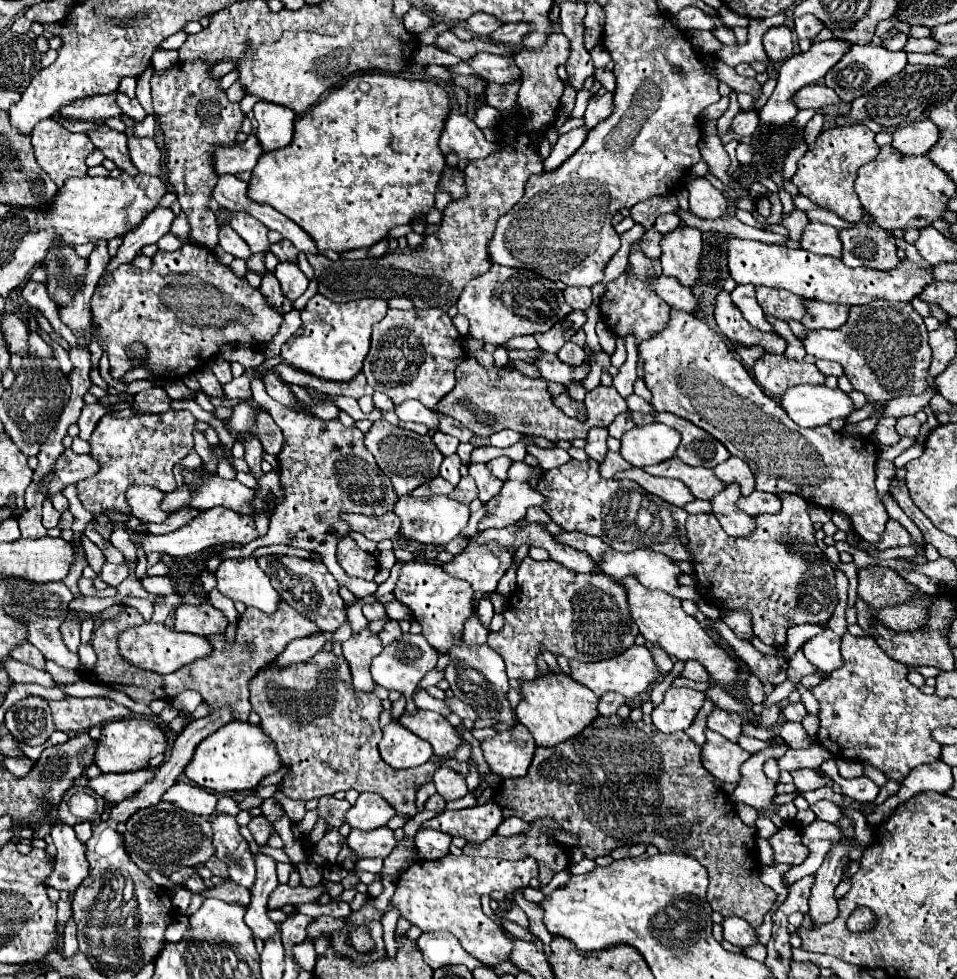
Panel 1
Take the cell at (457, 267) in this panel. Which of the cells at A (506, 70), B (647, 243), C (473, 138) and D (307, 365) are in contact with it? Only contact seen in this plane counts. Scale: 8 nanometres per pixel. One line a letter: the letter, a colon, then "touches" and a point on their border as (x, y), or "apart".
A: touches (517, 66)
B: apart
C: touches (486, 156)
D: touches (350, 300)

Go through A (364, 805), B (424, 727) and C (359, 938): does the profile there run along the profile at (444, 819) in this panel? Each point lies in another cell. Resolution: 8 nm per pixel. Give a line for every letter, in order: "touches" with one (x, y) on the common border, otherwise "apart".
A: apart
B: apart
C: apart

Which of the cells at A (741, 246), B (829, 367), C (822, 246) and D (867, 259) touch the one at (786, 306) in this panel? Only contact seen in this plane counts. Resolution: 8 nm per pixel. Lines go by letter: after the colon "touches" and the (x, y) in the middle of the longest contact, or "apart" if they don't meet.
A: touches (782, 289)
B: apart
C: apart
D: apart

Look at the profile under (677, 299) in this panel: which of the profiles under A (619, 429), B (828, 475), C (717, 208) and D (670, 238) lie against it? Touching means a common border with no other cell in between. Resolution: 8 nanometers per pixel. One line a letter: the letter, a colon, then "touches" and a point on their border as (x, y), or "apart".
A: apart
B: touches (683, 310)
C: apart
D: touches (677, 279)

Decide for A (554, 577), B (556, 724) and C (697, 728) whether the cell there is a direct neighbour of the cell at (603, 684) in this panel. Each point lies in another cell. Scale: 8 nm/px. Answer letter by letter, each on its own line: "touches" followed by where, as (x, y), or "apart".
A: touches (601, 660)
B: touches (585, 685)
C: apart

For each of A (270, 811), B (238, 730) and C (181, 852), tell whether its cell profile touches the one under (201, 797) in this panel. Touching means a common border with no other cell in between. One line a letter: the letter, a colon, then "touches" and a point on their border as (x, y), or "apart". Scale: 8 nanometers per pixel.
A: apart
B: touches (206, 788)
C: touches (184, 810)

